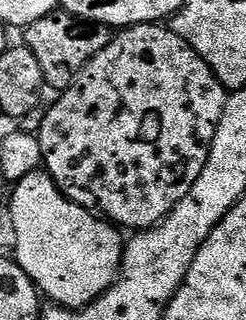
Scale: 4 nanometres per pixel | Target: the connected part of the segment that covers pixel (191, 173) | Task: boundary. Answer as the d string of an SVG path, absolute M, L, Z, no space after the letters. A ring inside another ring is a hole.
M163 24L120 29L112 37L111 43L100 54L93 56L93 60L89 60L87 67L80 72L74 82L56 97L59 99L48 108L47 115L45 113L42 115L37 127L37 137L43 153L43 166L54 180L55 187L70 202L75 202L78 206L83 206L104 219L110 220L116 227L128 226L131 232L148 230L150 226L157 225L171 214L173 208L177 208L177 204L185 200L189 188L197 184L197 176L201 176L201 168L205 168L205 160L209 160L211 145L223 119L228 97L227 87L219 83L217 76L209 68L209 64L205 64L205 60L201 60L201 56L197 56L197 52L193 52L188 42L181 40L181 36L177 36L174 30Z

